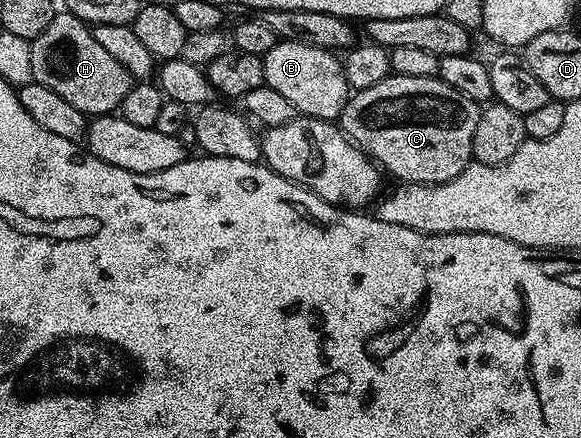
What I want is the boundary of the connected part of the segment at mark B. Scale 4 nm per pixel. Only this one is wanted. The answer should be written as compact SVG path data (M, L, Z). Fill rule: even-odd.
M277 40L262 59L264 82L278 90L278 94L284 95L300 116L312 116L316 120L329 122L339 121L342 110L348 105L350 89L341 57L336 52L327 52L325 48L297 40Z

